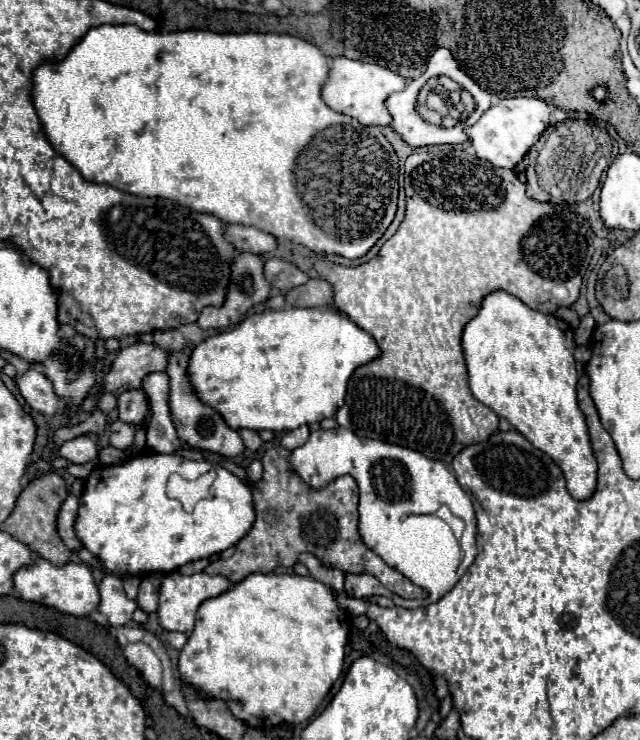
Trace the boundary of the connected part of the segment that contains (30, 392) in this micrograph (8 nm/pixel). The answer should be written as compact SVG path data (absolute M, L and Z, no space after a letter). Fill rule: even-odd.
M32 367L22 379L18 379L18 389L26 403L44 417L50 417L58 411L60 395L56 395L52 381L44 375L42 367Z

